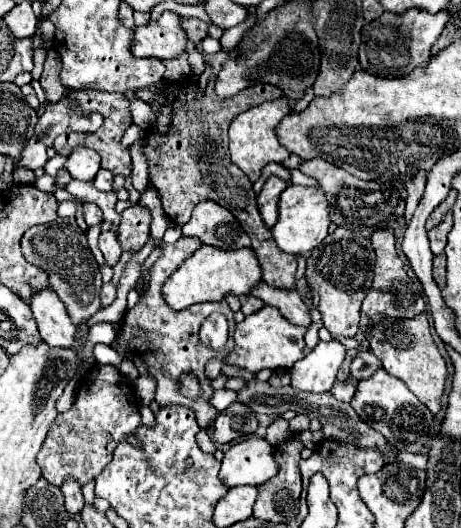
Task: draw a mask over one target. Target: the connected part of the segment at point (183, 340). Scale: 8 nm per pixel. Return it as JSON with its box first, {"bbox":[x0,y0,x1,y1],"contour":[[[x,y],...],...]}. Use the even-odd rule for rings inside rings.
{"bbox":[111,238,235,428],"contour":[[[179,238],[175,244],[165,244],[161,242],[159,248],[163,250],[163,256],[153,264],[151,268],[151,282],[149,282],[149,288],[147,292],[141,296],[139,304],[129,310],[121,322],[121,332],[119,336],[115,338],[115,342],[111,344],[119,354],[127,354],[127,352],[135,352],[137,356],[141,356],[141,360],[145,360],[145,364],[149,366],[149,372],[151,376],[157,380],[157,394],[155,394],[155,400],[163,406],[163,404],[185,404],[185,406],[191,406],[197,414],[197,422],[201,428],[207,428],[207,424],[211,420],[215,420],[217,416],[217,410],[213,406],[209,406],[209,394],[213,394],[213,388],[211,388],[211,380],[205,378],[205,364],[209,358],[223,358],[223,354],[229,354],[231,348],[233,348],[233,340],[231,340],[231,334],[235,330],[235,320],[233,320],[233,312],[231,308],[227,306],[227,302],[205,302],[205,304],[195,304],[195,306],[189,306],[187,310],[181,310],[181,312],[175,312],[171,310],[165,302],[163,302],[163,294],[161,294],[161,286],[163,282],[167,280],[167,276],[171,276],[175,272],[175,266],[191,256],[197,248],[201,246],[201,242],[195,242],[195,238]],[[213,312],[221,312],[227,316],[227,322],[229,322],[229,340],[227,344],[221,348],[221,350],[213,350],[209,346],[205,346],[201,340],[199,340],[199,328],[203,324],[203,320],[213,314]],[[183,374],[195,374],[197,380],[199,380],[199,386],[201,386],[201,396],[197,400],[191,400],[191,398],[185,398],[181,392],[179,392],[179,378]]]}

